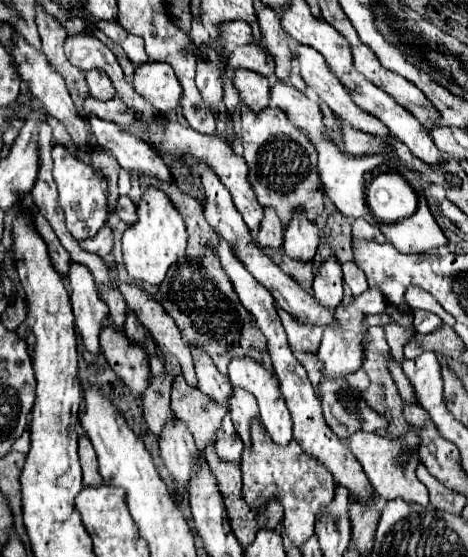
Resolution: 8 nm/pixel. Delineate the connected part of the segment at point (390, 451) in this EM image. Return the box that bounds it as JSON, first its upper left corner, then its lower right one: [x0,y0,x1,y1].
[347,433,429,505]

